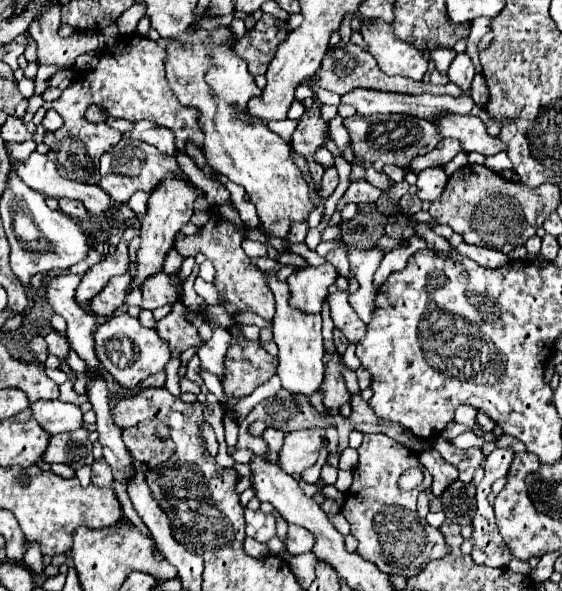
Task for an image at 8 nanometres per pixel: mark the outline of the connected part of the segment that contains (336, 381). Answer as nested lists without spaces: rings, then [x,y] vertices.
[[[325,351],[325,381],[321,383],[321,391],[325,393],[323,405],[329,409],[339,409],[339,405],[351,399],[341,375],[341,357],[337,353],[329,355]]]

